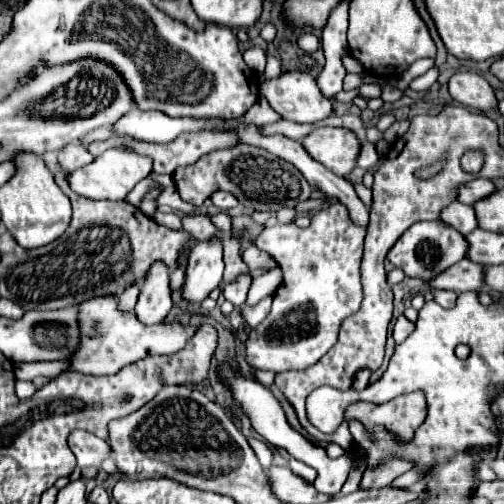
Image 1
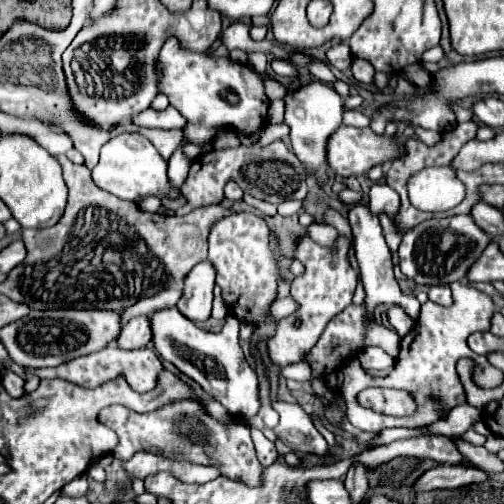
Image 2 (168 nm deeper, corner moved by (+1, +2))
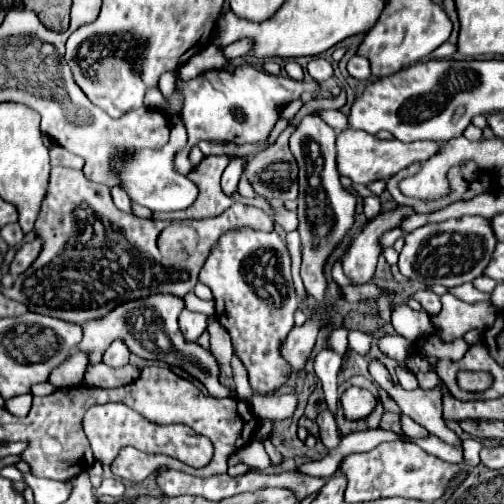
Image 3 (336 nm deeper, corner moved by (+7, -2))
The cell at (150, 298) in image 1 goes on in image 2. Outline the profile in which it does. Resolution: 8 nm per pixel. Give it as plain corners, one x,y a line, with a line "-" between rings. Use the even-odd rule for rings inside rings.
140,315
130,319
118,337
118,347
122,349
142,349
152,341
150,333
150,315

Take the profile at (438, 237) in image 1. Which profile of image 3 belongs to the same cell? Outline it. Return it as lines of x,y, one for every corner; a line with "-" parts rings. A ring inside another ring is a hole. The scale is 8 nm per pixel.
466,215
460,219
448,219
442,223
428,223
406,235
406,245
400,253
400,273
416,283
438,283
444,287
462,285
474,281
484,273
496,247
496,235
492,233
490,219
480,215

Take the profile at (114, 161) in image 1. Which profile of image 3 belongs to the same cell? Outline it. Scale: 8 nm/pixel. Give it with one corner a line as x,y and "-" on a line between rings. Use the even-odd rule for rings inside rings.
174,117
170,127
172,127
170,141
160,151
150,151
150,149
136,151
120,167
122,187
126,189
130,199
148,207
150,211
182,211
182,209
188,209
198,197
196,183
192,183
186,175
182,175
174,169
174,157
180,149
184,149
186,141
188,141
188,133
186,133
180,117

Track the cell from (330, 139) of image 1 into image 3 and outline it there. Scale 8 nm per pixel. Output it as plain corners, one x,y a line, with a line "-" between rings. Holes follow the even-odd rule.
344,129
338,139
336,139
336,151
338,151
338,171
340,175
350,177
354,183
368,185
378,179
390,179
404,167
412,163
424,163
428,157
434,157
440,151
440,143
436,141
412,141
412,143
402,143
402,141
382,141
370,133
356,131
356,129

